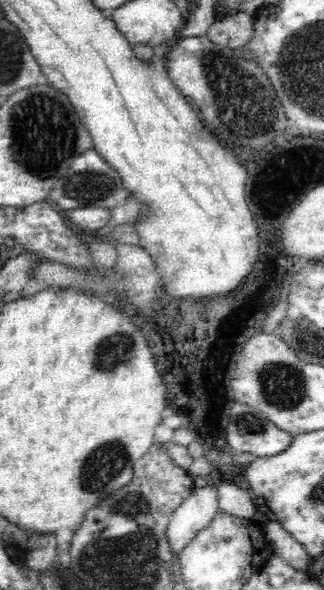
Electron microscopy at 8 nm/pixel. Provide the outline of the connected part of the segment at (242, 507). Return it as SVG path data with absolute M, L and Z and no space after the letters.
M223 483L217 489L217 505L219 510L234 517L252 518L257 511L252 497L249 497L250 491L243 491L233 483Z

